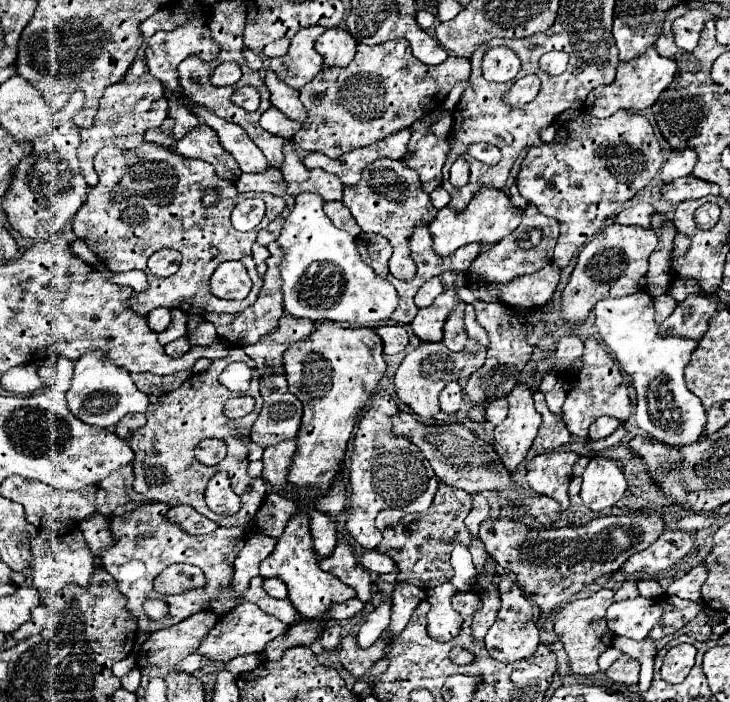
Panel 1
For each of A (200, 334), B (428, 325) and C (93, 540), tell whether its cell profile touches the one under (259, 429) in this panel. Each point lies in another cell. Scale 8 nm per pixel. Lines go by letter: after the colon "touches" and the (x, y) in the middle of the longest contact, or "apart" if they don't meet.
A: apart
B: apart
C: apart

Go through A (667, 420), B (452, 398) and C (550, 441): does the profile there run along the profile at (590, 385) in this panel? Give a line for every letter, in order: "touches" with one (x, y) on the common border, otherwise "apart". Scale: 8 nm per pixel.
A: touches (613, 356)
B: apart
C: touches (567, 428)

